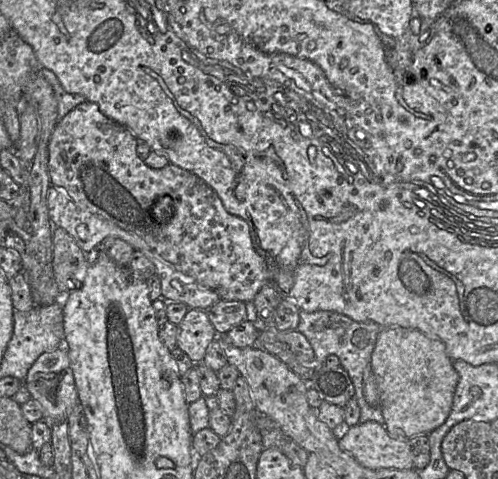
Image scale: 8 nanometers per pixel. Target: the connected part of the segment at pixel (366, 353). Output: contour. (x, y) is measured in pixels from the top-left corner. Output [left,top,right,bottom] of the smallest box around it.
[297,310,385,425]

